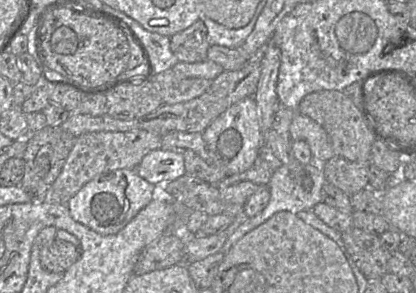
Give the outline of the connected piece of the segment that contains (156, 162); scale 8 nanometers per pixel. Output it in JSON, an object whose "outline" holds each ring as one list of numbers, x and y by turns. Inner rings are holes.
{"outline":[[162,148,146,154,136,171,140,177,157,188,186,174,182,154]]}

